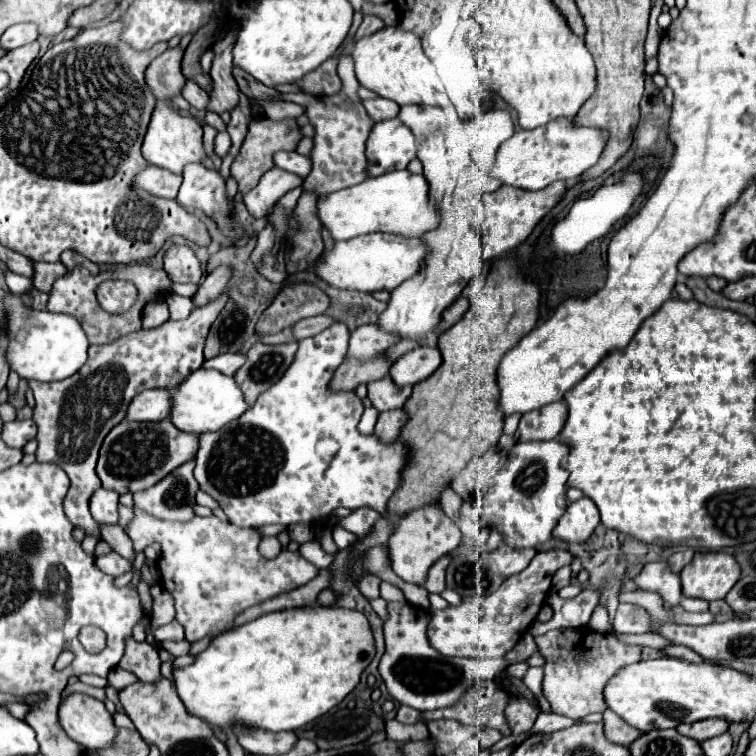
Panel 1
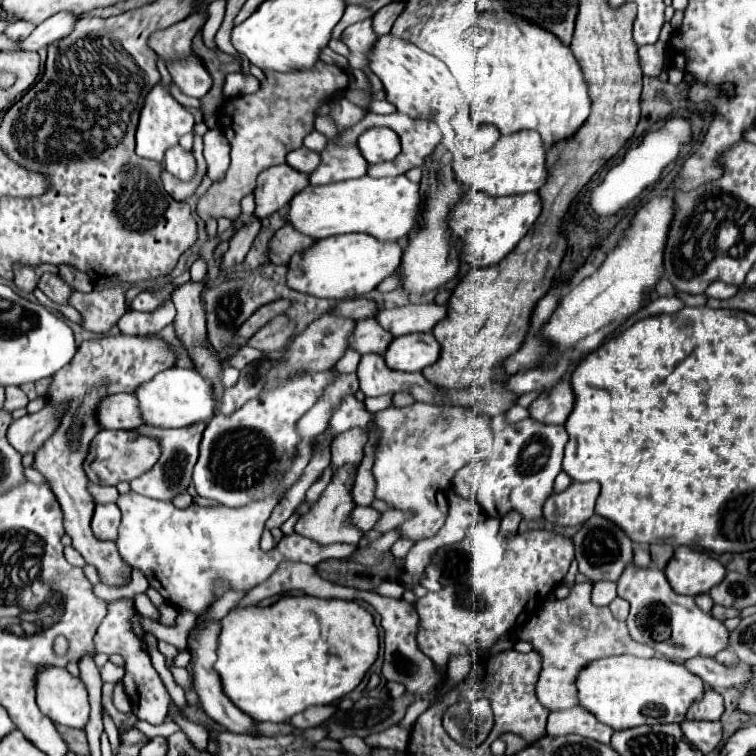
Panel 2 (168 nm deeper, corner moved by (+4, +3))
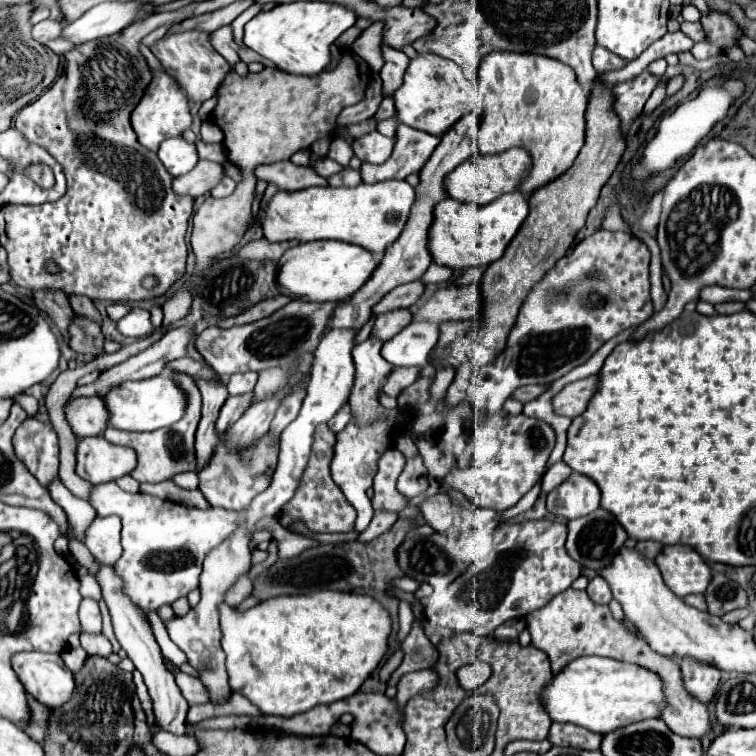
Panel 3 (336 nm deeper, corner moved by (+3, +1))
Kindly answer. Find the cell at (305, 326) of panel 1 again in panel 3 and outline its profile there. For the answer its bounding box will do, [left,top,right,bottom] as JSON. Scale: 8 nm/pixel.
[373,281,423,315]

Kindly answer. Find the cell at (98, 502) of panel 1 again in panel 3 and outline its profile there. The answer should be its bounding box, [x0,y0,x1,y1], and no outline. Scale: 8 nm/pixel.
[85,515,121,565]

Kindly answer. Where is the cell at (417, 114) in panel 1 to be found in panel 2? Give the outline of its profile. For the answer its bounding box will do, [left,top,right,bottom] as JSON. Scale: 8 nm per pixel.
[344,113,442,177]

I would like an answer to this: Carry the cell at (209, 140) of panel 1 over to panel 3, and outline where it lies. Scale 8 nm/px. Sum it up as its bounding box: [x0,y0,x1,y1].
[173,159,223,197]

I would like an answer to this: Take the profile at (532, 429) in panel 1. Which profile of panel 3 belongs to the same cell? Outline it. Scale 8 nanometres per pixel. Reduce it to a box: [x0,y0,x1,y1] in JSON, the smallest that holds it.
[553,375,595,417]

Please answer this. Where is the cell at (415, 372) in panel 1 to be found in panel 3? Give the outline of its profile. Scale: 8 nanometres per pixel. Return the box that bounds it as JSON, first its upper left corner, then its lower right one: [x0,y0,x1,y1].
[381,323,439,367]

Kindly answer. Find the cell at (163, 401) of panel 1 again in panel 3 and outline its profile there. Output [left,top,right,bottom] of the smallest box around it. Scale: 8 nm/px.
[65,397,109,437]

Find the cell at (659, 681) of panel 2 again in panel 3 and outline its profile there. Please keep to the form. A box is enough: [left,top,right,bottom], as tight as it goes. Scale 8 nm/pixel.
[543,657,665,735]

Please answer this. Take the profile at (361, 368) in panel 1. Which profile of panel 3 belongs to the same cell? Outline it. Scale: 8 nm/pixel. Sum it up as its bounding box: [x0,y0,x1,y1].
[371,309,409,341]

